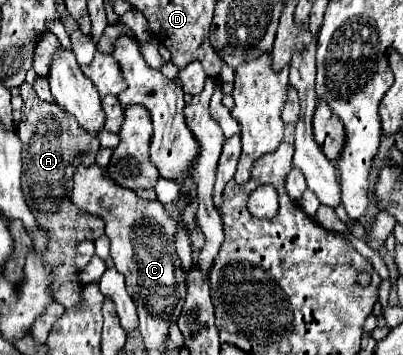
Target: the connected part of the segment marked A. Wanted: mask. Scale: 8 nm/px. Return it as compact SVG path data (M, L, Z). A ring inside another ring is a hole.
M30 83L20 85L20 95L24 99L22 105L22 121L18 123L18 137L22 141L22 189L24 197L34 211L38 223L42 227L50 229L52 241L46 251L46 263L52 265L56 273L56 281L52 285L54 299L64 305L66 309L74 307L82 299L82 283L80 283L80 271L74 265L74 253L76 245L82 241L96 241L104 235L104 221L100 217L94 217L86 213L84 209L78 209L70 201L72 193L72 175L74 169L84 163L92 165L94 157L100 149L100 143L96 137L90 137L70 113L66 113L58 103L48 103L38 99L36 91Z

